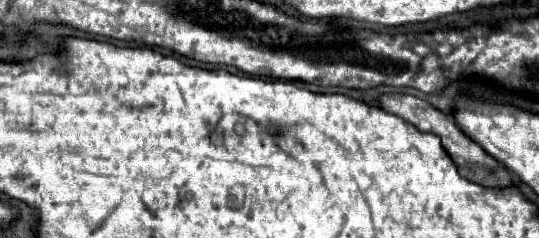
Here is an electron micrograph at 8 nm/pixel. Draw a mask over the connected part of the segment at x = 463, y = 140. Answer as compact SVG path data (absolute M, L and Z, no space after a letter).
M392 93L392 95L384 95L384 97L380 99L380 103L382 103L382 109L384 109L384 111L406 119L406 121L412 123L416 129L420 129L420 131L424 131L424 133L434 133L434 135L438 135L438 137L442 139L442 147L446 149L446 153L450 155L450 159L456 163L456 167L458 167L458 171L460 171L462 177L466 177L466 179L470 179L470 181L474 181L474 183L480 183L480 185L484 185L484 187L510 187L512 183L516 185L516 181L514 181L514 177L510 175L510 171L508 171L506 167L502 167L494 157L490 157L480 145L476 145L476 143L456 125L456 121L454 121L450 115L434 109L432 105L424 103L422 99L418 99L418 97L414 97L414 95Z

